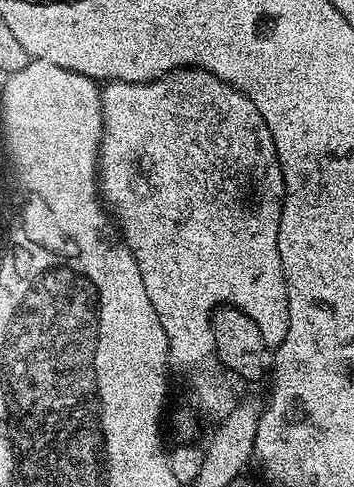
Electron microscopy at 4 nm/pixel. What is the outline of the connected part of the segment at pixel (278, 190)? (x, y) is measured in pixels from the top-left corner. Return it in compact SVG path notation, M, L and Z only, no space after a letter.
M182 68L172 70L154 82L106 81L101 90L101 121L103 133L99 151L99 190L111 210L113 205L112 213L115 218L117 213L116 221L119 223L123 241L139 264L139 276L143 276L143 288L147 288L147 296L151 296L151 304L155 304L159 324L163 324L163 332L167 332L170 359L174 354L185 354L185 358L201 358L201 354L205 354L205 316L223 305L248 311L251 308L249 306L256 304L257 298L266 294L269 297L269 311L264 314L261 310L253 310L251 315L254 321L261 324L266 322L264 320L266 318L277 328L286 326L289 322L289 301L285 291L285 273L279 256L279 220L281 203L285 197L285 181L273 137L263 116L259 116L259 108L255 108L253 101L231 84L219 80L219 76L211 72Z

